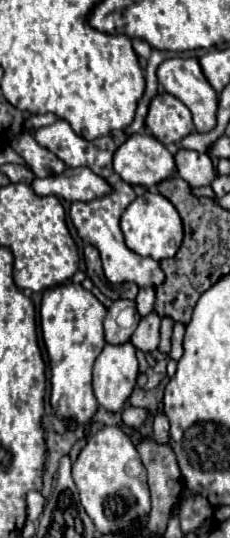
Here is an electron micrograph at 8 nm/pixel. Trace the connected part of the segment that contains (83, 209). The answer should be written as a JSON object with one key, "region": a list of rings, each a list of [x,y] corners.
{"region":[[[117,180],[111,186],[113,186],[113,194],[109,194],[109,196],[103,196],[103,198],[91,200],[91,202],[73,202],[71,204],[69,216],[73,220],[73,226],[77,228],[79,236],[83,238],[83,242],[97,246],[97,250],[101,254],[101,260],[103,260],[105,276],[107,276],[109,282],[113,282],[113,284],[119,284],[119,282],[135,282],[139,288],[147,288],[147,286],[157,288],[157,284],[161,284],[161,280],[165,280],[165,274],[161,272],[159,262],[153,260],[153,258],[143,258],[137,252],[129,250],[125,246],[123,232],[119,228],[121,214],[135,200],[135,192],[123,180]]]}

